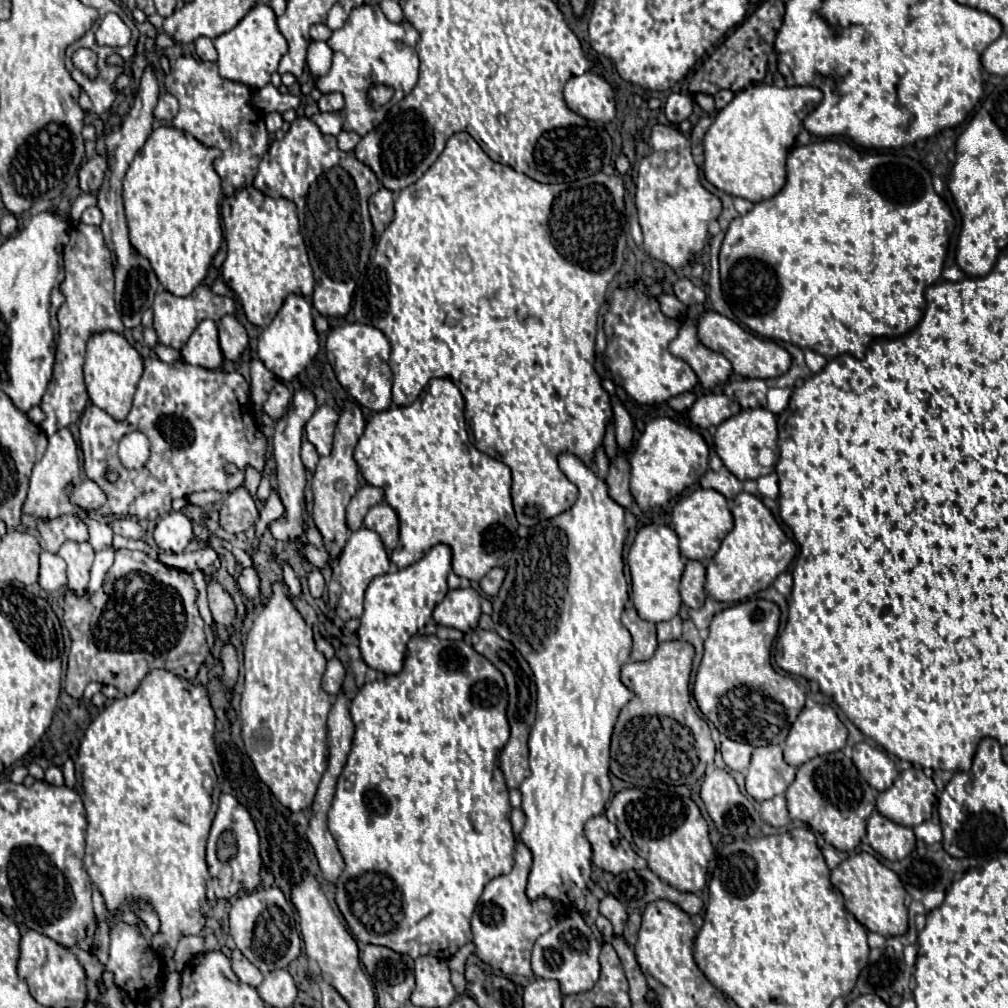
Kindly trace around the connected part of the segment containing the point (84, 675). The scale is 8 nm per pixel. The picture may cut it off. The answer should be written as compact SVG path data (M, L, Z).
M116 550L114 564L96 596L78 596L74 592L64 596L64 624L72 640L66 670L66 692L72 698L82 698L86 684L98 682L112 684L122 694L130 696L140 686L140 680L144 680L144 676L154 668L178 674L182 680L194 680L198 668L208 656L204 622L200 618L196 598L198 590L188 572L164 566L142 550Z

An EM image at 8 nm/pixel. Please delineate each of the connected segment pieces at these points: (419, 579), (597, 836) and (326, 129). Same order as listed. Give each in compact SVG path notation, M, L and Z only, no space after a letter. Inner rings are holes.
M436 544L422 560L402 568L394 574L382 574L374 578L366 590L364 614L360 618L358 640L364 662L382 672L398 674L404 666L406 644L430 618L434 606L446 596L446 576L452 570L452 550L446 544Z
M604 814L594 816L584 826L586 838L592 844L592 862L612 874L626 870L640 870L646 866L646 860L640 858L628 840L618 832L618 828L608 822Z
M318 112L310 120L322 130L322 134L332 134L332 136L338 136L338 132L344 126L342 112Z

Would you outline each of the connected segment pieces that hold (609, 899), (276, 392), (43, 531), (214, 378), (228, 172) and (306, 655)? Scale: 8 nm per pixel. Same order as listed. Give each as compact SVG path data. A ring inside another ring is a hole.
M606 896L606 898L602 898L602 902L600 902L600 914L612 922L614 934L620 936L622 930L624 930L626 920L628 920L626 908L624 908L614 896Z
M278 382L274 386L274 390L270 392L266 404L263 405L263 410L270 417L278 418L278 416L282 416L286 412L286 408L290 404L290 398L292 398L292 394L288 392L288 388L282 382Z
M62 516L56 520L38 520L38 532L46 544L46 550L56 554L62 542L88 540L88 528L76 516Z
M154 356L146 358L146 368L142 380L138 384L132 410L120 422L112 420L108 412L88 404L80 418L80 446L84 452L84 470L90 480L94 480L108 496L108 502L100 508L102 516L131 516L140 520L156 521L157 516L172 510L172 502L182 496L190 496L200 490L218 490L222 494L230 494L238 486L244 484L244 466L254 466L256 470L264 470L264 450L266 438L258 430L254 422L254 408L250 402L250 386L238 372L214 372L198 366L190 366L182 360L166 364ZM128 430L140 430L150 440L152 456L148 464L140 470L128 470L122 466L118 458L118 442ZM226 464L236 464L238 474L226 474ZM106 470L114 470L118 474L116 482L104 478Z
M180 56L172 74L166 76L166 90L180 102L178 114L172 120L176 128L192 134L204 146L232 154L232 164L226 164L222 158L214 162L214 168L222 178L224 194L230 196L232 192L250 186L264 152L268 152L268 132L264 118L252 108L252 88L220 78L216 62Z
M278 580L272 584L272 594L266 600L262 612L254 618L252 630L248 632L244 644L244 668L246 682L240 700L240 726L246 752L254 762L256 774L262 782L268 784L272 794L292 812L300 812L312 804L320 778L326 770L326 720L332 704L330 696L322 690L326 658L316 650L312 630L306 626L304 618L288 598L286 586Z

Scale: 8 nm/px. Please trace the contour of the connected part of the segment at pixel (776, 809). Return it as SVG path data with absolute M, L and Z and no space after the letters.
M776 796L776 798L764 800L762 808L760 808L760 816L770 826L776 826L776 828L786 826L790 822L788 810L786 810L786 798L784 796Z

